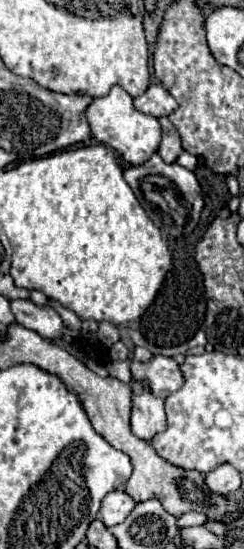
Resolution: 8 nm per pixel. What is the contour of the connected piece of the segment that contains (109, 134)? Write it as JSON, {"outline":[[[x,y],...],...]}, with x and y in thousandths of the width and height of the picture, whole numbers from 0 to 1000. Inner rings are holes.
{"outline":[[[459,158],[451,169],[434,177],[402,177],[377,184],[377,191],[352,202],[369,235],[377,235],[377,250],[459,271],[484,275],[484,282],[533,297],[533,301],[582,301],[598,297],[623,279],[648,275],[656,253],[664,253],[664,231],[648,224],[639,213],[574,206],[549,188],[541,177],[500,162],[500,158]]]}

